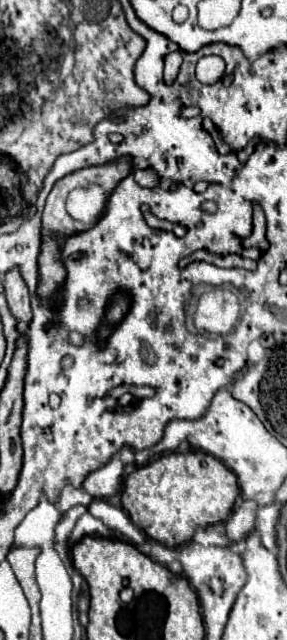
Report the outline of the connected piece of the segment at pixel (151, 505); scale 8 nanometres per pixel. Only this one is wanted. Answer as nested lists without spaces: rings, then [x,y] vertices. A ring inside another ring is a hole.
[[[169,452],[129,474],[121,500],[133,524],[137,524],[149,538],[163,546],[177,548],[183,546],[183,542],[191,542],[197,528],[223,522],[231,514],[239,494],[241,490],[235,474],[231,474],[231,470],[227,470],[215,456],[205,452]]]

